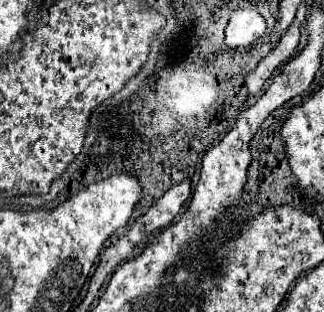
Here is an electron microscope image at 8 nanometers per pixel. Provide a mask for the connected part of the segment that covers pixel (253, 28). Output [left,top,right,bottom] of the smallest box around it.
[226,9,266,49]

